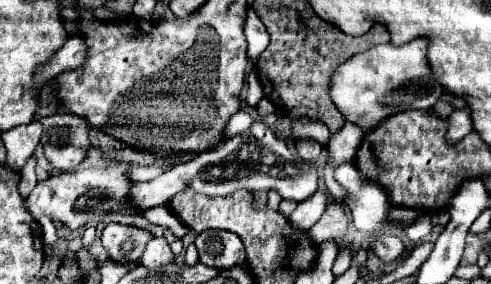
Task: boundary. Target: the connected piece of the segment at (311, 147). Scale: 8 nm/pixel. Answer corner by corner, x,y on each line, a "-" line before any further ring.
302,139
300,143
296,143
296,149
304,161
318,161
326,153
326,149
314,139

